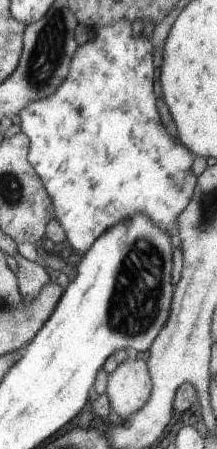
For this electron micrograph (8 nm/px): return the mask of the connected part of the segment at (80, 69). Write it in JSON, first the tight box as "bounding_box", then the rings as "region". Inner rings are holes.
{"bounding_box":[20,19,196,255],"region":[[[126,19],[117,20],[107,26],[95,29],[95,37],[89,39],[87,43],[78,46],[67,77],[60,83],[57,91],[54,91],[44,100],[35,100],[28,103],[20,113],[21,125],[20,131],[23,132],[30,141],[28,160],[35,168],[35,171],[41,181],[44,183],[47,193],[51,196],[54,205],[56,219],[63,226],[66,233],[66,239],[74,253],[83,255],[95,240],[103,235],[110,227],[116,226],[119,222],[131,218],[133,214],[147,214],[156,226],[161,227],[166,232],[172,226],[178,215],[189,205],[195,186],[196,176],[191,170],[191,165],[196,156],[191,153],[180,140],[176,140],[163,125],[155,96],[155,85],[153,84],[153,75],[155,75],[155,65],[153,65],[153,42],[143,35],[133,36],[131,22]]]}

